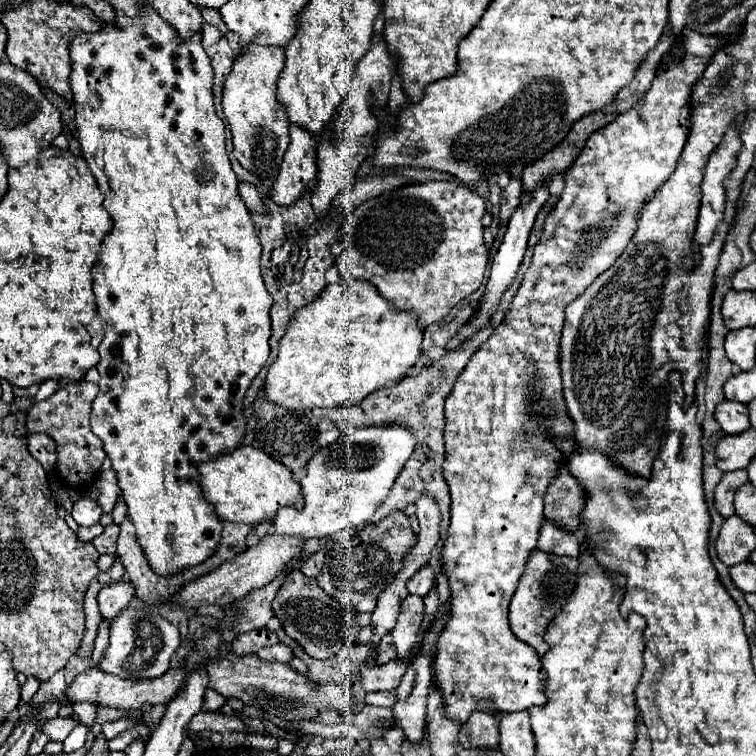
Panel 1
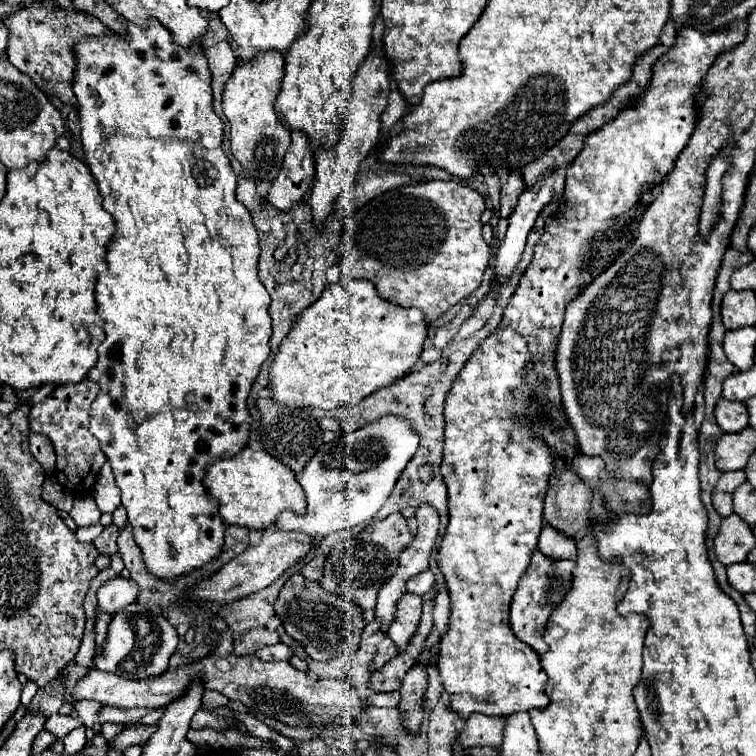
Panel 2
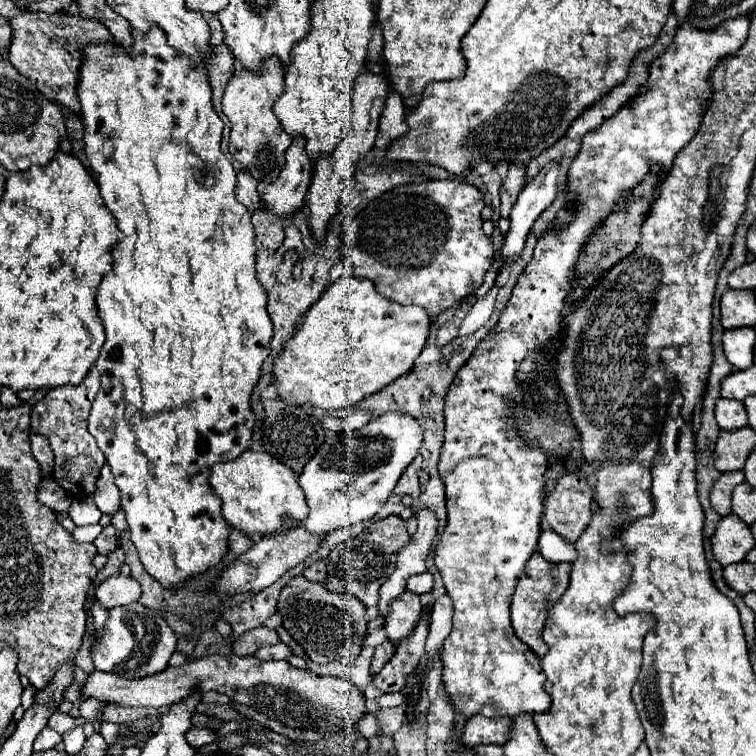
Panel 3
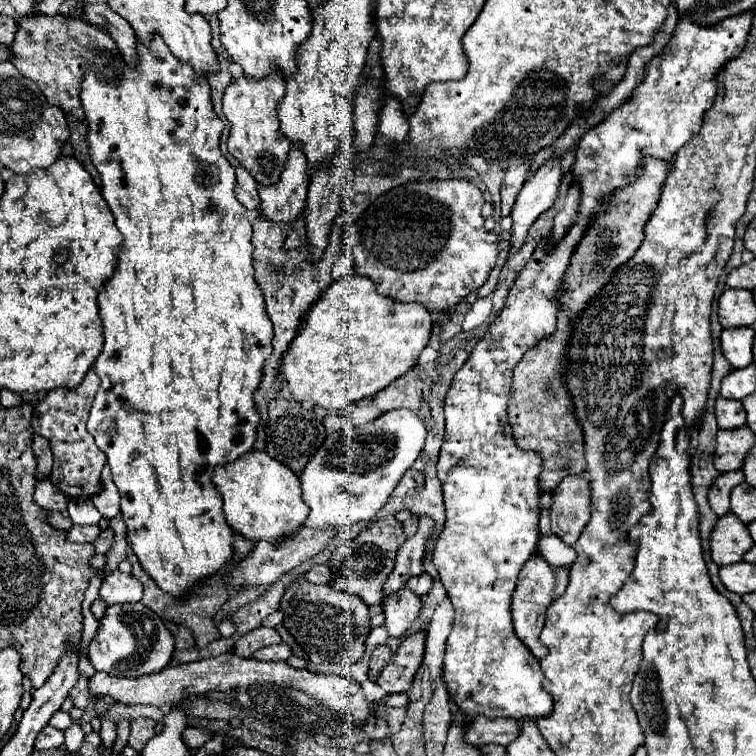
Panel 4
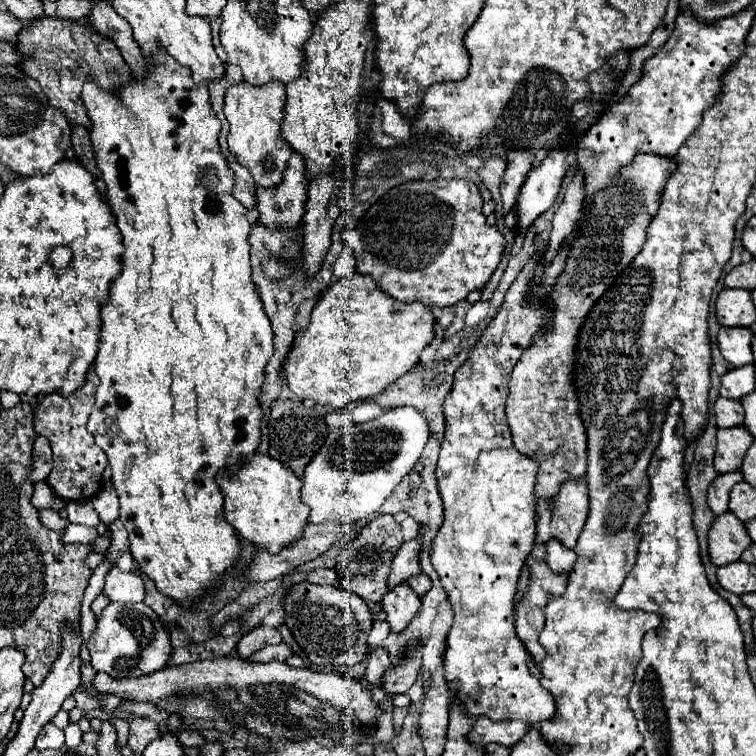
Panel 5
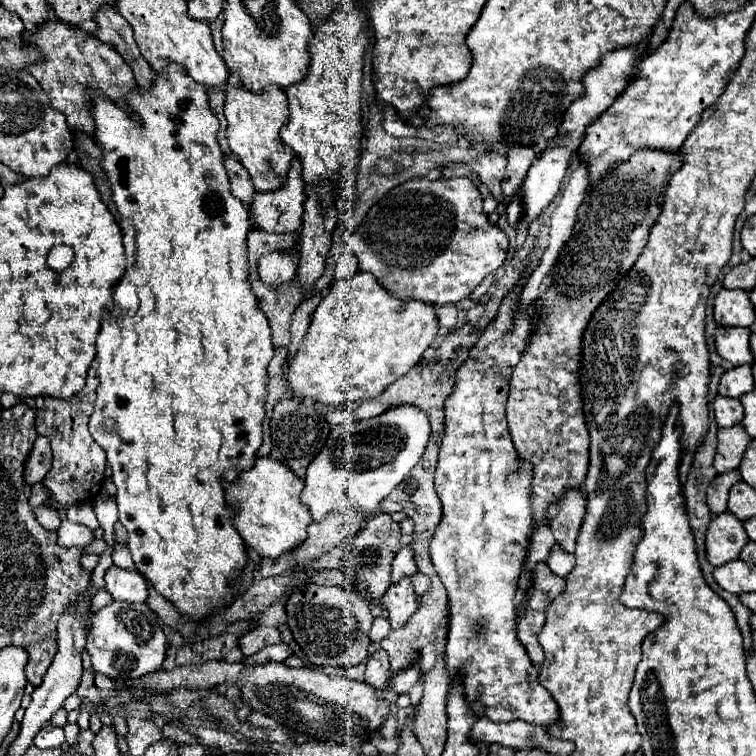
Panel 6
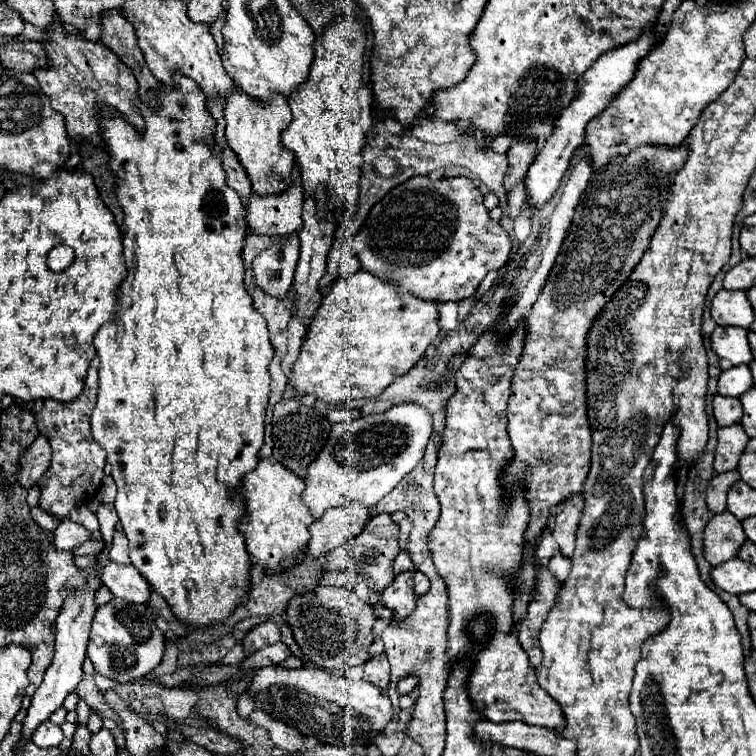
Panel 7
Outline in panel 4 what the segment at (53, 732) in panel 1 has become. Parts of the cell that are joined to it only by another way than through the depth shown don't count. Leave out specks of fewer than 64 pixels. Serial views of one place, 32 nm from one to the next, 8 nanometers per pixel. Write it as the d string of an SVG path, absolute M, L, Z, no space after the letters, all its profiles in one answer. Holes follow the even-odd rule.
M58 710L58 712L52 716L50 724L52 724L54 728L58 728L58 730L66 730L66 728L70 728L74 722L72 722L72 718L68 716L68 712L62 712L62 710Z

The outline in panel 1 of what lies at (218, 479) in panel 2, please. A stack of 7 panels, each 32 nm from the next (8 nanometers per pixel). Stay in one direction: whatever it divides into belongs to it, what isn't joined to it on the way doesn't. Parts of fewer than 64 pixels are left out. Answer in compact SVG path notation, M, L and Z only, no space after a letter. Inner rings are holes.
M242 446L232 454L200 464L200 484L204 498L214 504L216 514L226 522L258 526L262 522L272 522L284 506L302 508L300 484L292 478L292 472L252 446Z

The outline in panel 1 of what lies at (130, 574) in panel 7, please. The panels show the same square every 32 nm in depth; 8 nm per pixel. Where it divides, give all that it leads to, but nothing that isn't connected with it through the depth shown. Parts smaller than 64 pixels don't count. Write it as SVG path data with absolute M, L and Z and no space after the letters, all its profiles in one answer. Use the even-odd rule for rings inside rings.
M118 580L118 582L104 586L98 592L98 606L100 606L102 616L106 616L110 620L116 618L120 614L120 610L128 606L128 602L134 598L134 594L136 594L136 588L132 582Z

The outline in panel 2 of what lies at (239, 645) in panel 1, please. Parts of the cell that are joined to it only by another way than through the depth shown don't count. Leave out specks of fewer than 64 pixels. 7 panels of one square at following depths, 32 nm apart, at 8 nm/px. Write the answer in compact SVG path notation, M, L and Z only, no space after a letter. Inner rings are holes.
M254 628L254 630L248 630L246 634L242 634L238 640L234 640L234 654L236 656L254 654L256 650L260 650L264 646L272 646L278 642L280 642L280 638L278 638L276 630Z

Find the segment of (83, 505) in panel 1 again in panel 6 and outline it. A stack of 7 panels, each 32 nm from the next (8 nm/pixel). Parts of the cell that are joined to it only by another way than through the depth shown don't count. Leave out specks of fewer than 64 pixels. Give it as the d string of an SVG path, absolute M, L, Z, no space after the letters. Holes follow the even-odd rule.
M74 504L72 508L68 508L68 520L72 522L78 522L78 524L84 524L88 526L90 530L96 530L98 528L98 520L96 520L96 514L94 514L94 508L90 504Z

